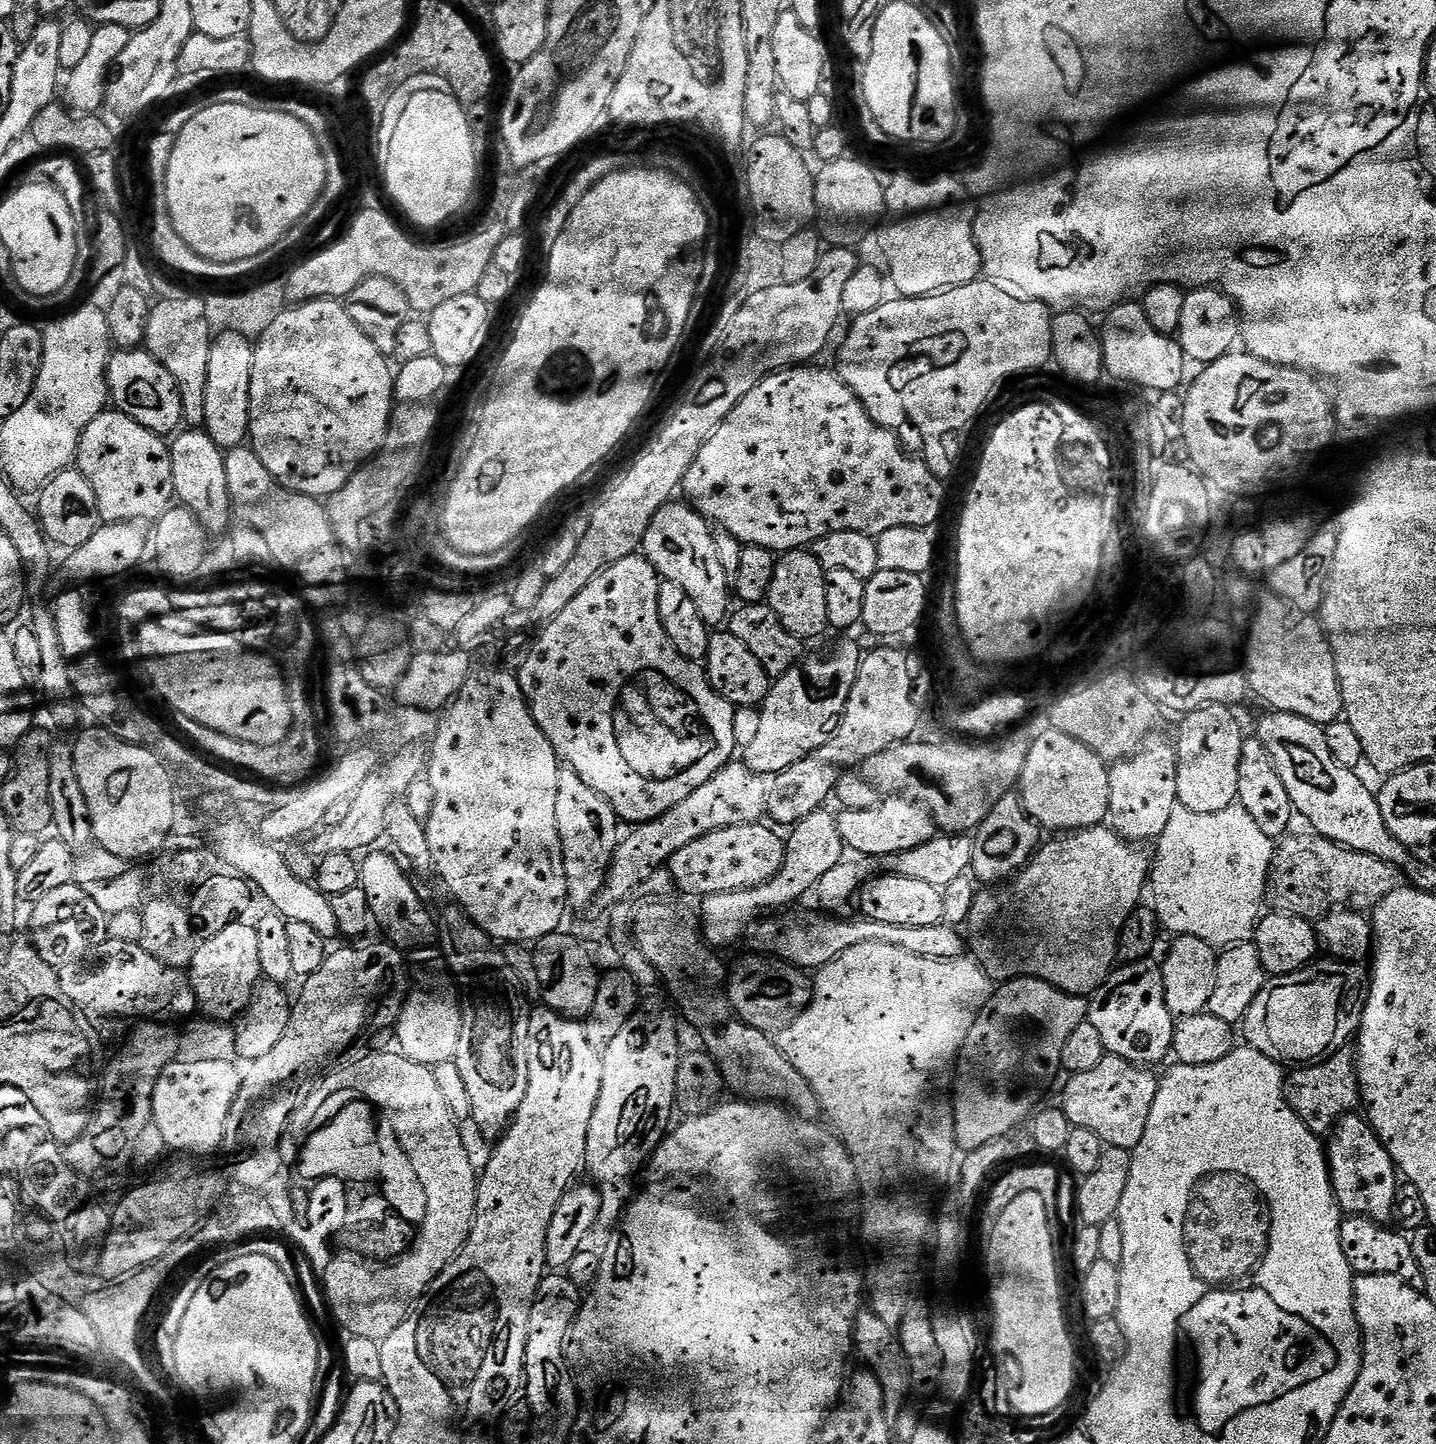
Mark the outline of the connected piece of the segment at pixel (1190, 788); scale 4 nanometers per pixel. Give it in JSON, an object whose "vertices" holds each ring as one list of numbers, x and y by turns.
{"vertices":[[1208,704,1187,713,1180,724,1180,740,1188,748,1178,752,1179,804,1198,814,1214,814,1233,807,1238,800,1238,766,1246,733,1240,729,1231,707,1226,704]]}

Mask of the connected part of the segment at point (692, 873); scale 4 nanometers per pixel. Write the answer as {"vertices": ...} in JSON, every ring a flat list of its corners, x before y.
{"vertices":[[761,822,742,826,726,826,726,830,714,830,710,834,702,834,702,838,694,838,694,842,689,842,687,846,682,846,682,850,675,852,666,865,667,871,672,873,673,885,677,889,681,888,688,896,703,898,766,884,770,878,774,878,774,874,778,874,784,861,786,847,782,836,775,832,777,829,772,826,767,828,766,825,768,824]]}

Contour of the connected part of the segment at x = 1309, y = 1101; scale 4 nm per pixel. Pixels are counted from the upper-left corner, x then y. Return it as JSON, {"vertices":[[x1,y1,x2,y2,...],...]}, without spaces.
{"vertices":[[1339,1052,1289,1071,1284,1082,1284,1097,1289,1106,1296,1111,1303,1124,1317,1134,1331,1133,1344,1116,1357,1111,1362,1100,1357,1057,1352,1057,1348,1052]]}

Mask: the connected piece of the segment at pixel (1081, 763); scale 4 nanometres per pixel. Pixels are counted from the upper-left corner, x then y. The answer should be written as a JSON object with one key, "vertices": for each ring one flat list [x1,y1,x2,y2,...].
{"vertices":[[1047,730,1033,739,1022,774,1018,795,1028,815,1041,829,1079,830,1099,828,1109,819,1110,768,1094,750,1078,742,1069,732]]}

